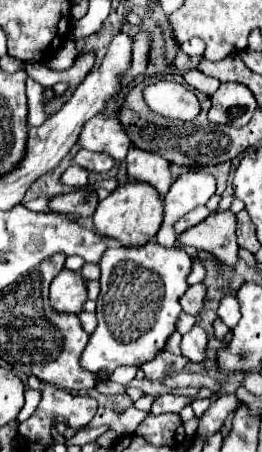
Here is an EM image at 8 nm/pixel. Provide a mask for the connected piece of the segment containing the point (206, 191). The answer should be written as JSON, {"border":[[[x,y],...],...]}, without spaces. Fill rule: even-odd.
{"border":[[[202,170],[182,172],[164,196],[164,222],[156,234],[156,242],[160,246],[174,246],[176,220],[180,220],[190,210],[204,206],[208,198],[214,194],[214,190],[216,180],[212,174],[206,174]]]}

